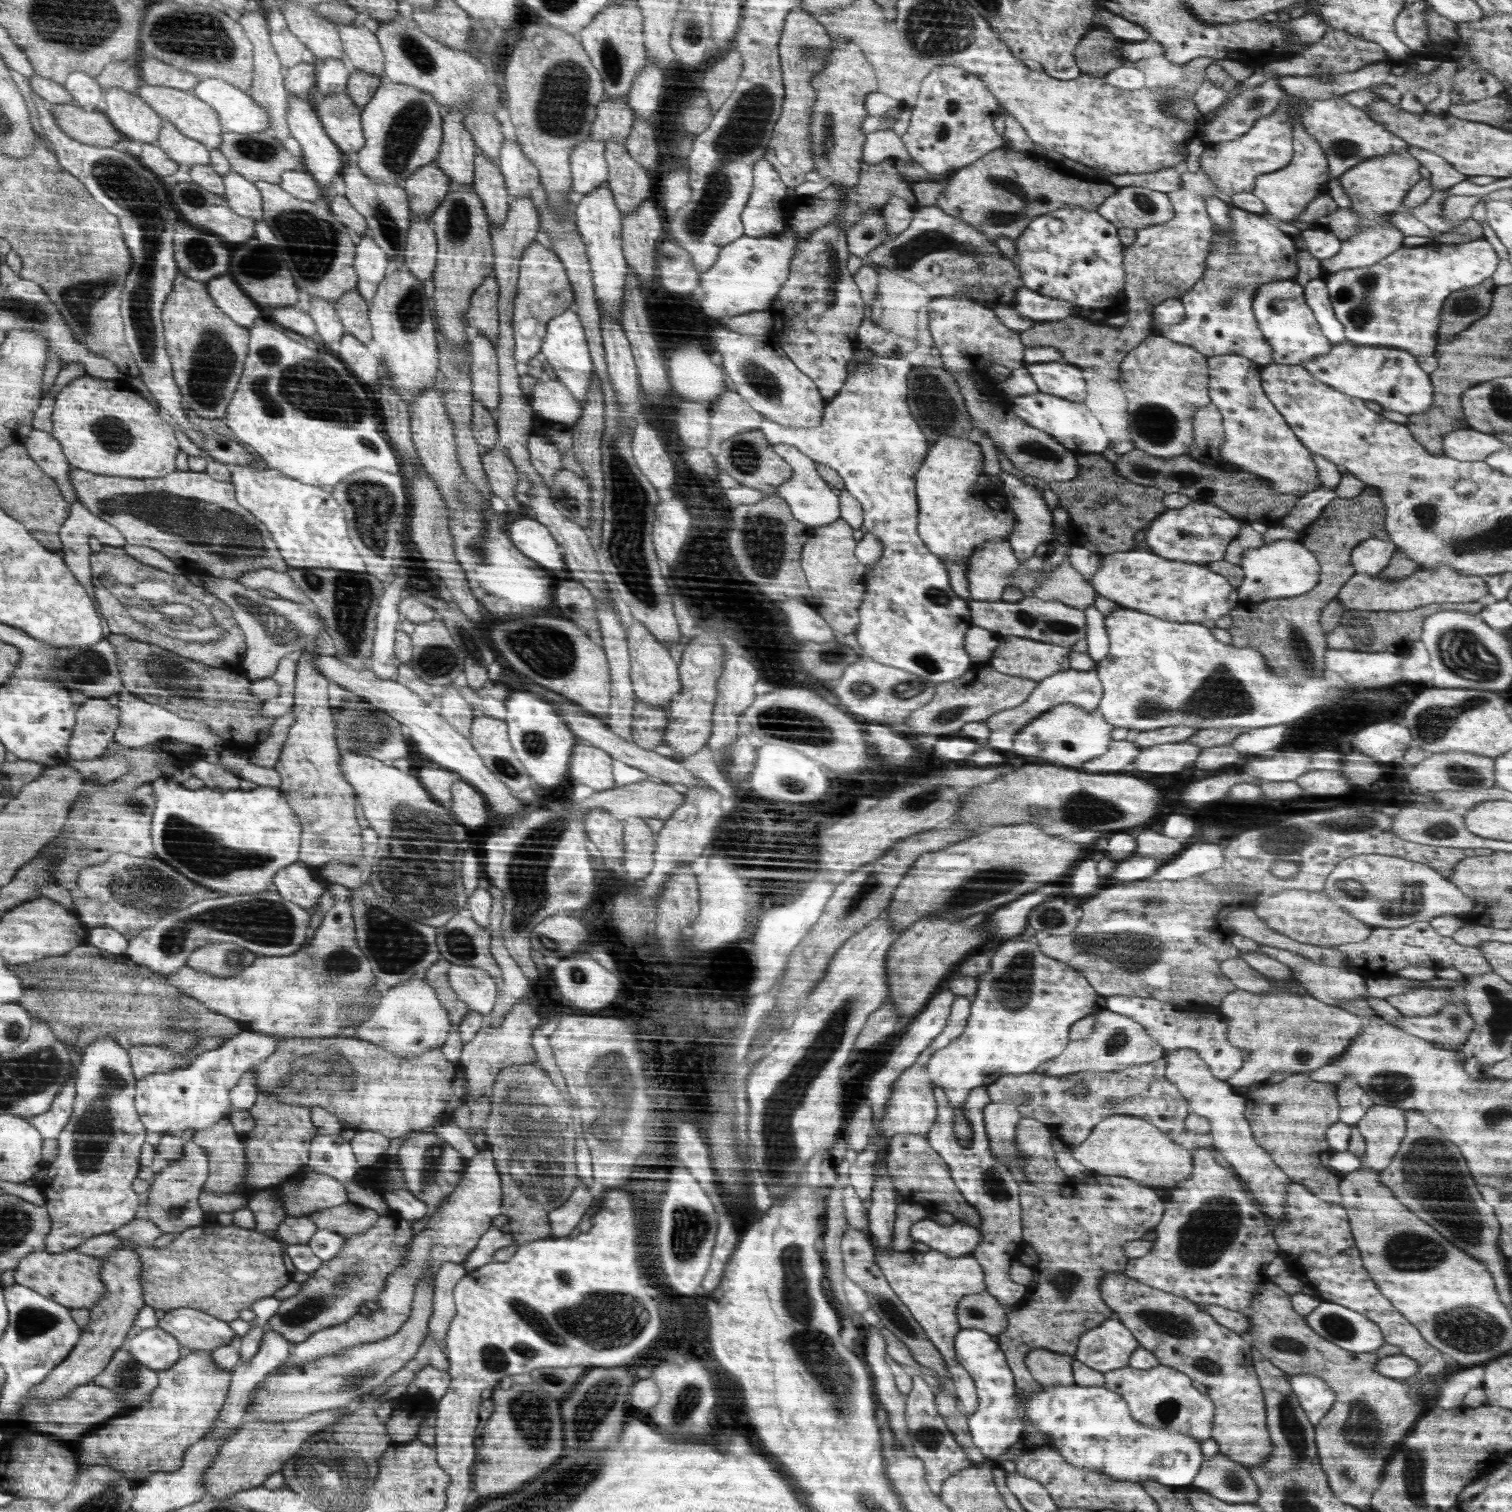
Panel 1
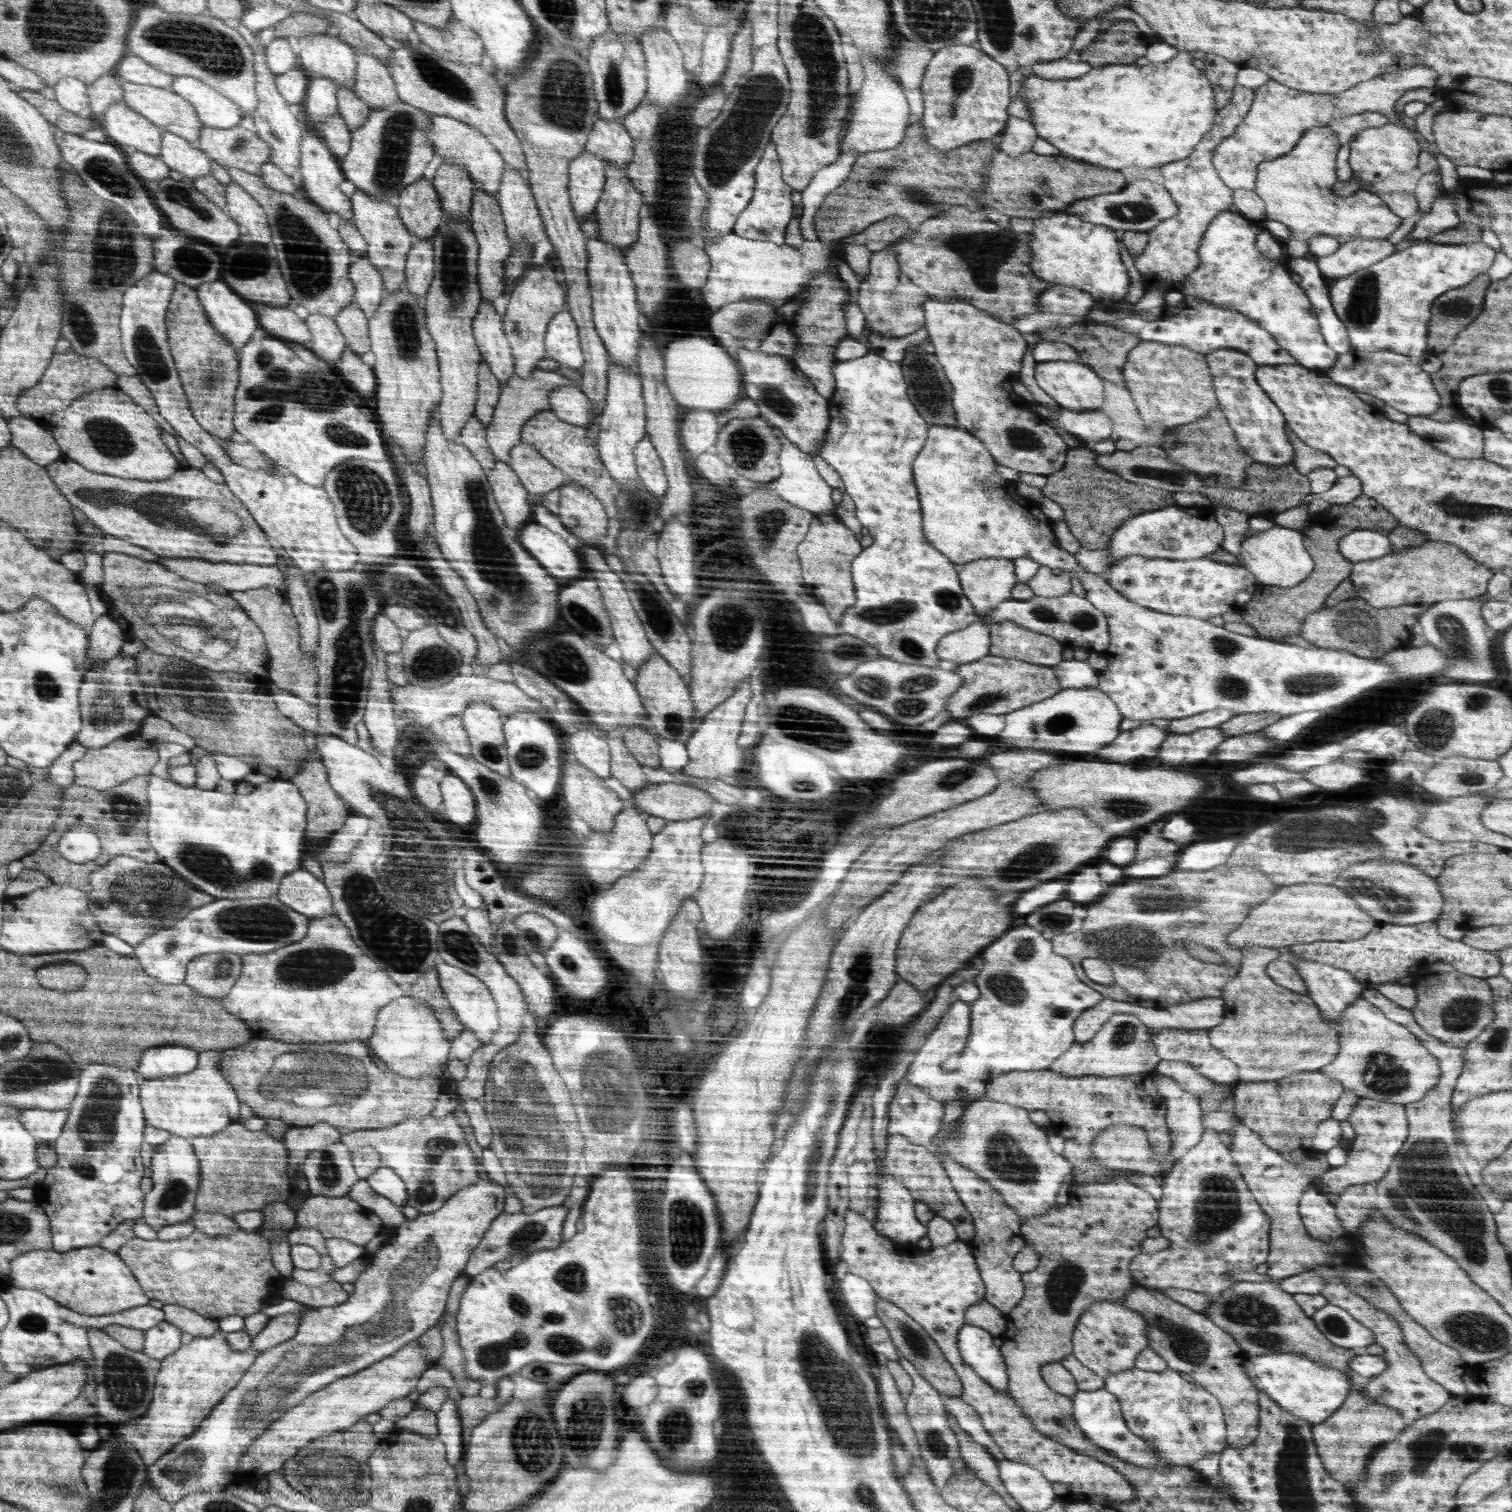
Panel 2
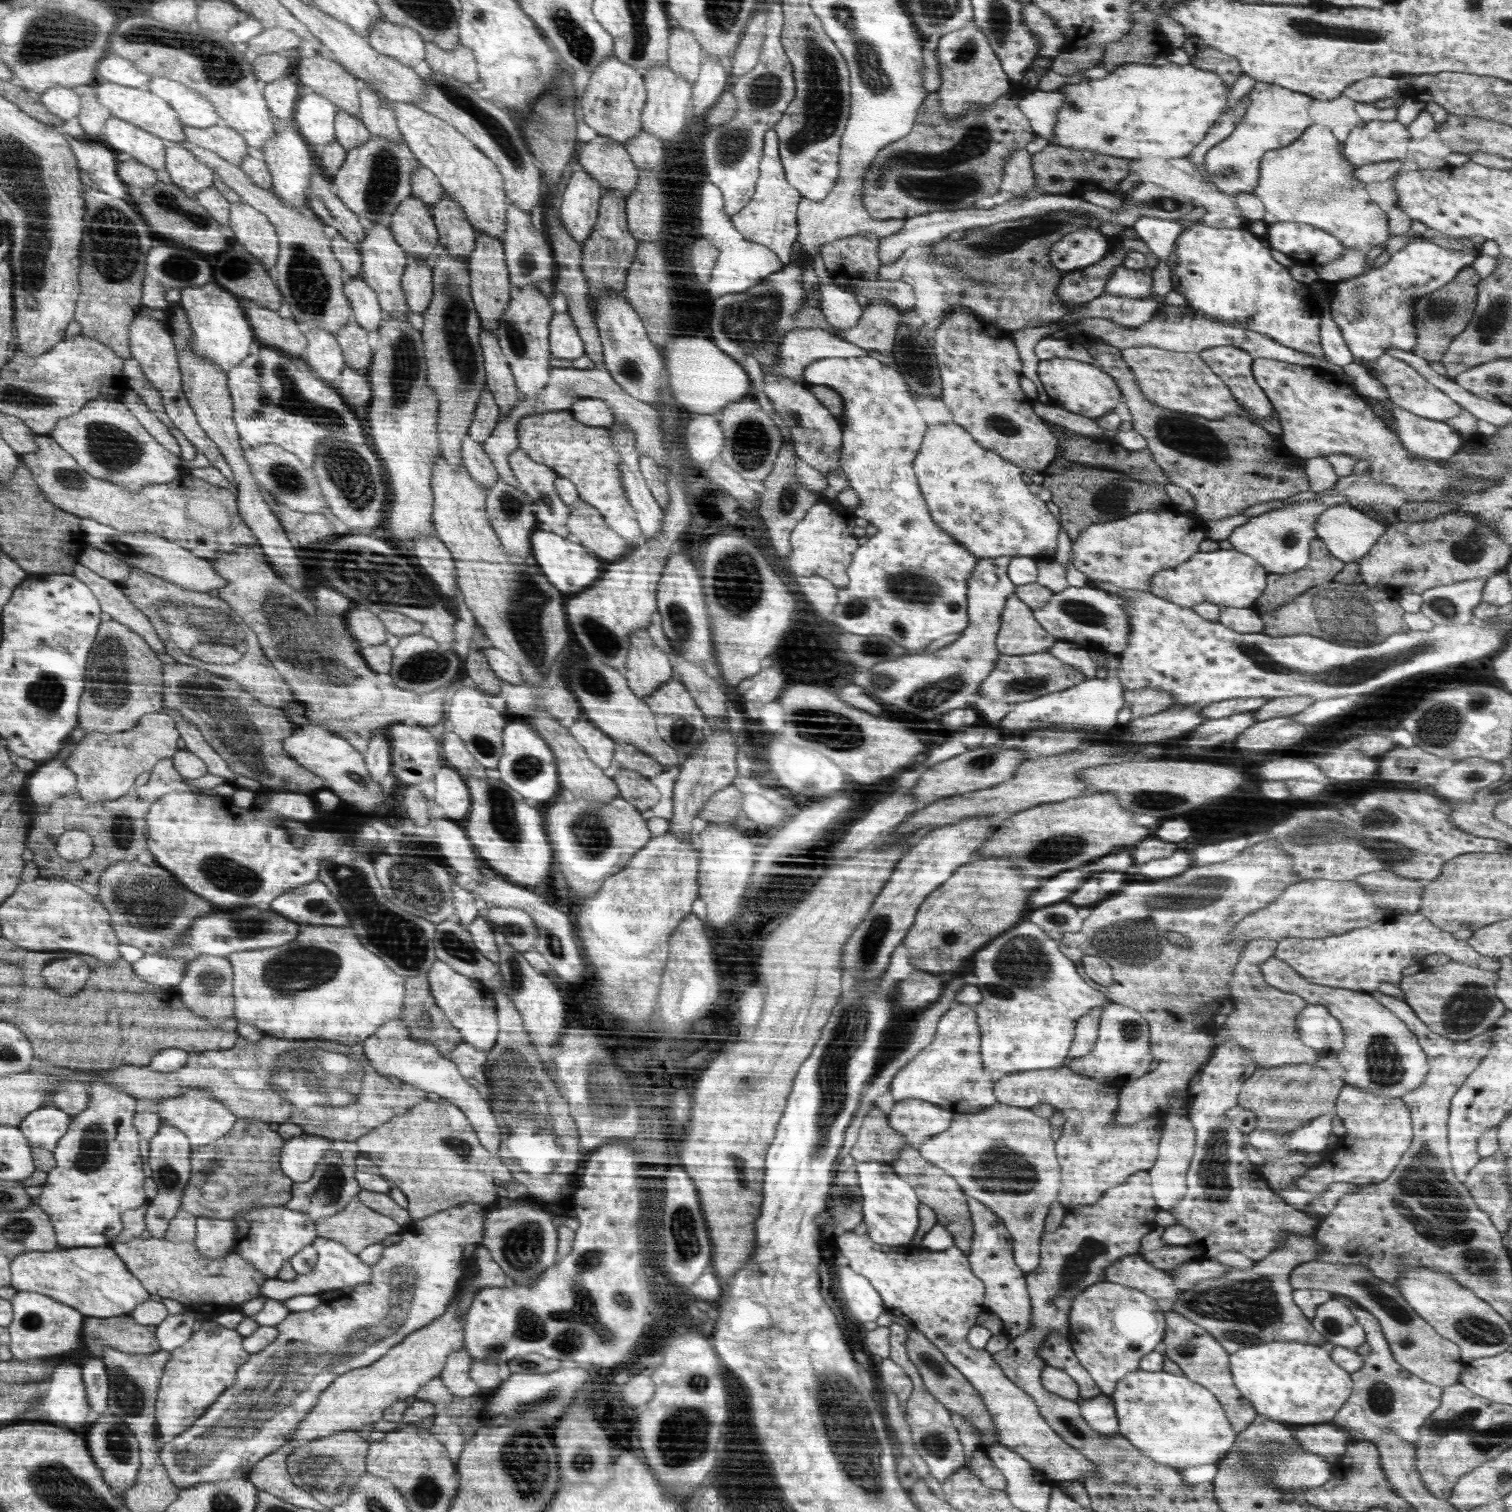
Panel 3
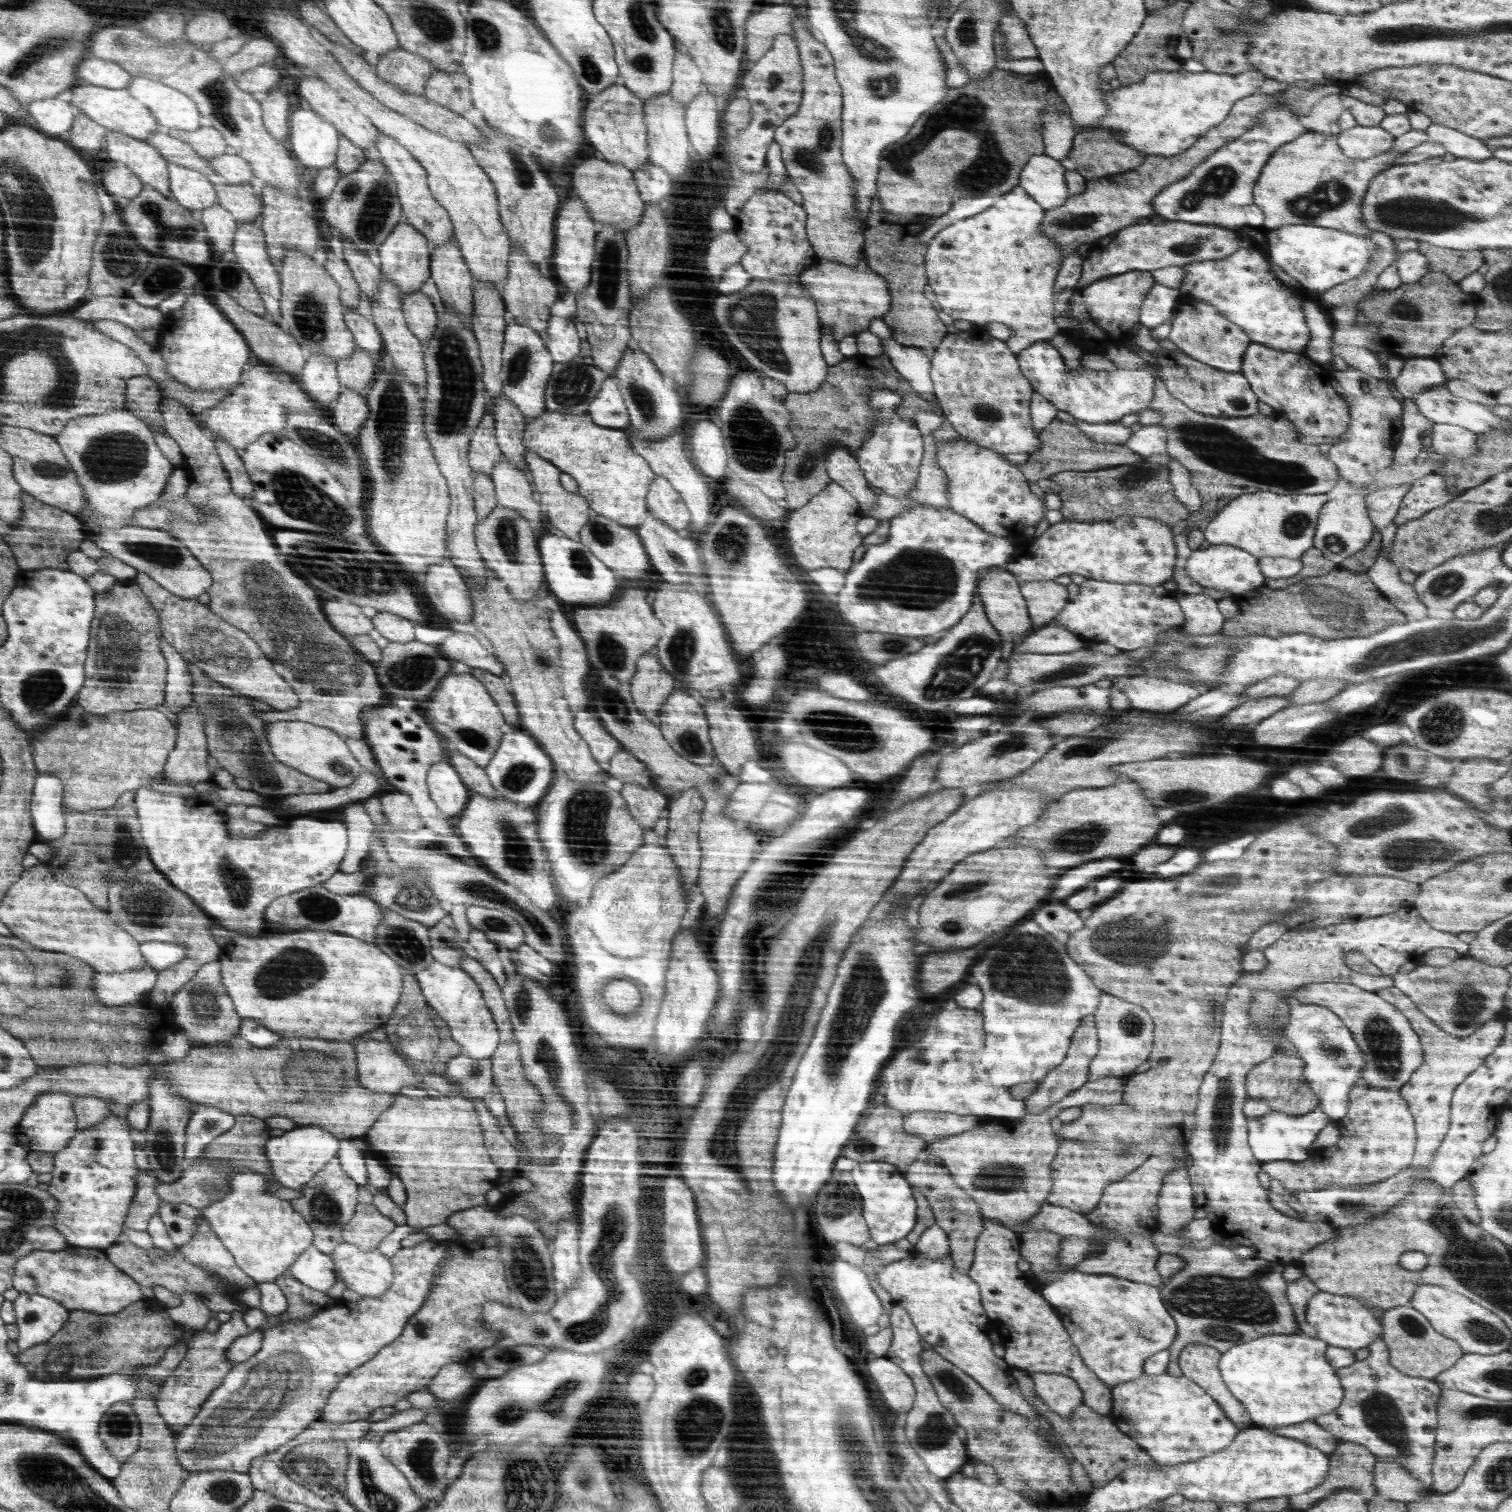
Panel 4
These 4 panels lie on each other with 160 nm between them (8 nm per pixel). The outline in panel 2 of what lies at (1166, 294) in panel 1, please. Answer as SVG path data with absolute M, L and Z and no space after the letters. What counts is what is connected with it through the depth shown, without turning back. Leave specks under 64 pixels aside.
M1236 84L1230 102L1215 114L1214 126L1204 134L1192 154L1183 161L1171 162L1161 168L1164 186L1176 203L1178 214L1149 230L1147 246L1140 256L1135 257L1134 264L1140 271L1145 290L1158 286L1165 293L1180 291L1186 278L1199 266L1198 250L1204 232L1212 226L1216 215L1226 212L1226 208L1232 204L1232 192L1218 176L1211 160L1215 148L1244 120L1254 97L1254 89Z

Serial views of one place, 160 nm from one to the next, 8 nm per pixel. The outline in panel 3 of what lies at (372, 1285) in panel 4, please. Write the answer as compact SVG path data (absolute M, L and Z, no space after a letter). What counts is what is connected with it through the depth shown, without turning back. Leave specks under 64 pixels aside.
M318 1237L312 1243L312 1246L317 1252L317 1263L314 1271L304 1275L297 1275L298 1277L292 1282L286 1282L277 1278L268 1279L262 1286L262 1292L260 1292L259 1296L285 1301L299 1294L318 1294L335 1289L344 1290L346 1287L353 1288L370 1280L370 1267L366 1266L366 1264L360 1264L360 1258L356 1254L348 1252L341 1242Z

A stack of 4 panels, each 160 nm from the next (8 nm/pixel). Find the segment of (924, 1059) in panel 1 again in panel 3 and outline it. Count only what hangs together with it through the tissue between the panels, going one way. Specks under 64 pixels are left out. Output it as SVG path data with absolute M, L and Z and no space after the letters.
M907 1098L896 1102L887 1119L890 1128L900 1133L907 1144L918 1147L933 1135L948 1130L953 1115L941 1106Z

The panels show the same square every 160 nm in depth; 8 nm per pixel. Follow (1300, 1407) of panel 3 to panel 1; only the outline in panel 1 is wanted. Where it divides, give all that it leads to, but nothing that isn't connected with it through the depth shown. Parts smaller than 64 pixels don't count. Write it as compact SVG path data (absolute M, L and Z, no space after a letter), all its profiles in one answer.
M1310 1374L1289 1376L1288 1383L1292 1387L1292 1392L1298 1397L1308 1420L1316 1427L1334 1404L1334 1390L1324 1380Z

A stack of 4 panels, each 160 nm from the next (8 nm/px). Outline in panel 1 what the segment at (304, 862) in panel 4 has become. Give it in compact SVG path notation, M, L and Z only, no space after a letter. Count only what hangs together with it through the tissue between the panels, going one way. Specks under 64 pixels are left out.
M166 776L152 781L151 786L159 796L156 822L151 822L151 838L156 838L155 857L164 858L164 862L168 862L174 870L200 886L228 895L263 893L272 886L276 873L299 859L300 819L278 787L258 787L255 790L205 787L188 790Z

